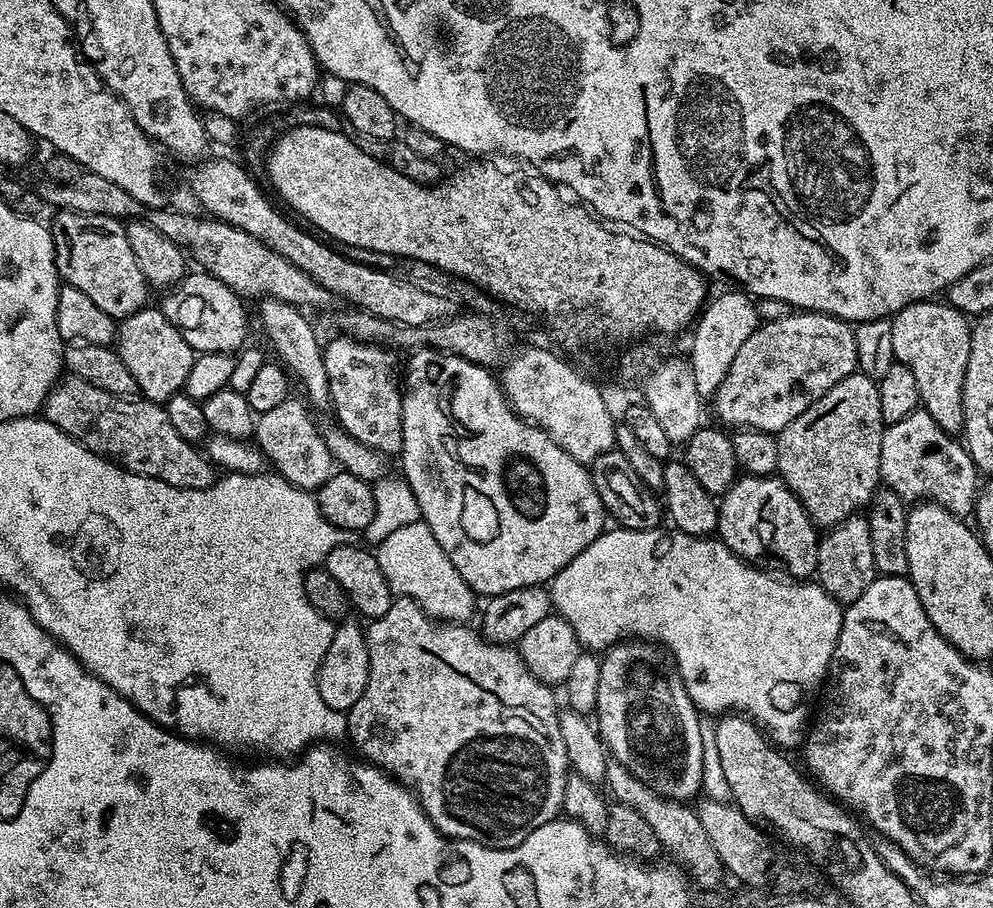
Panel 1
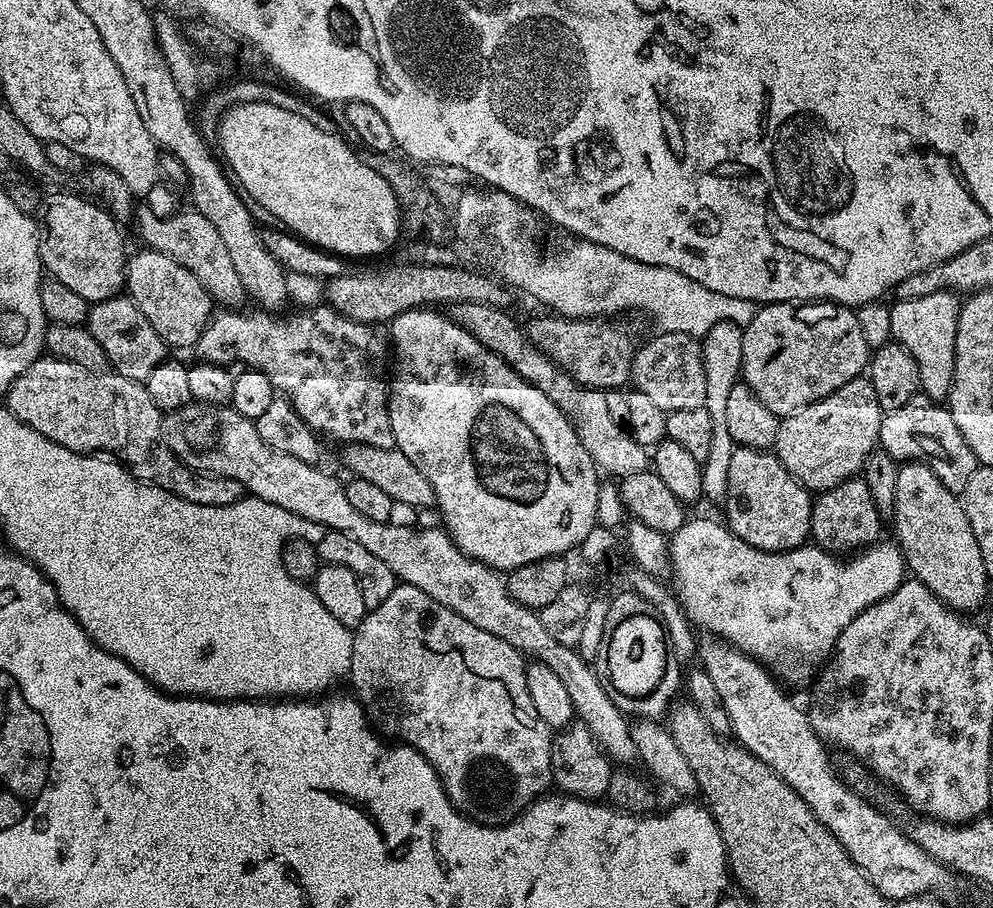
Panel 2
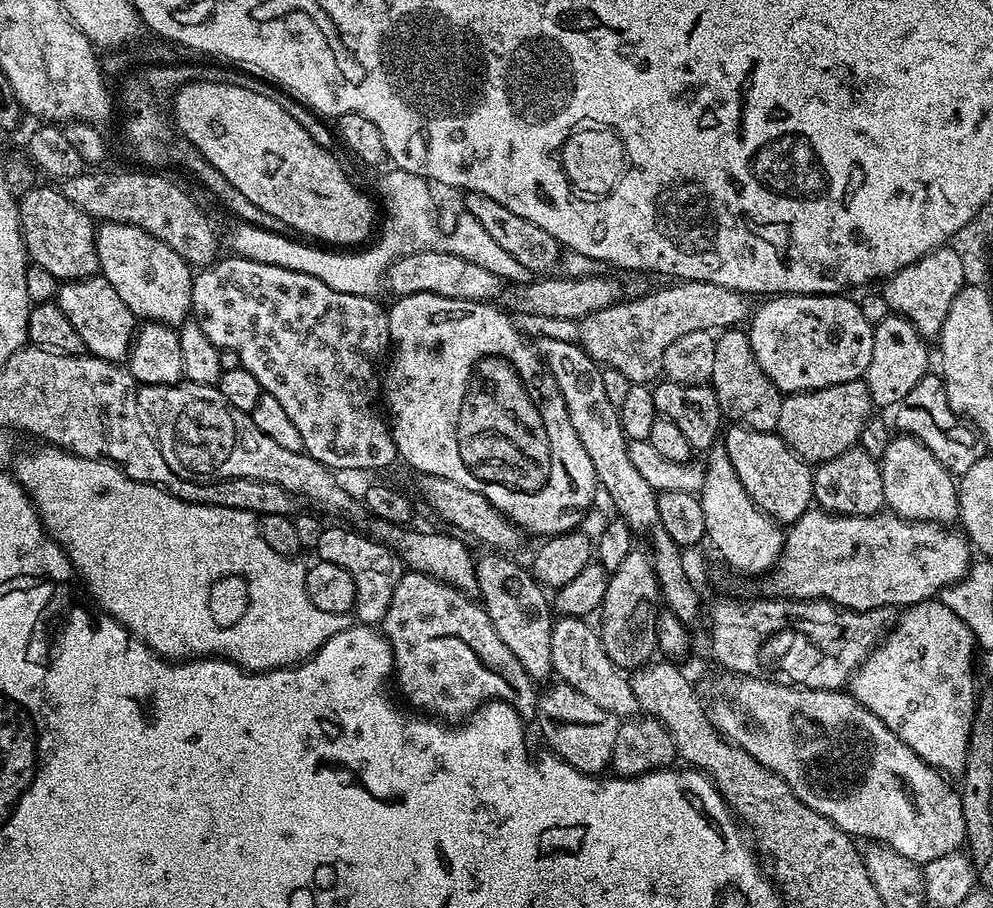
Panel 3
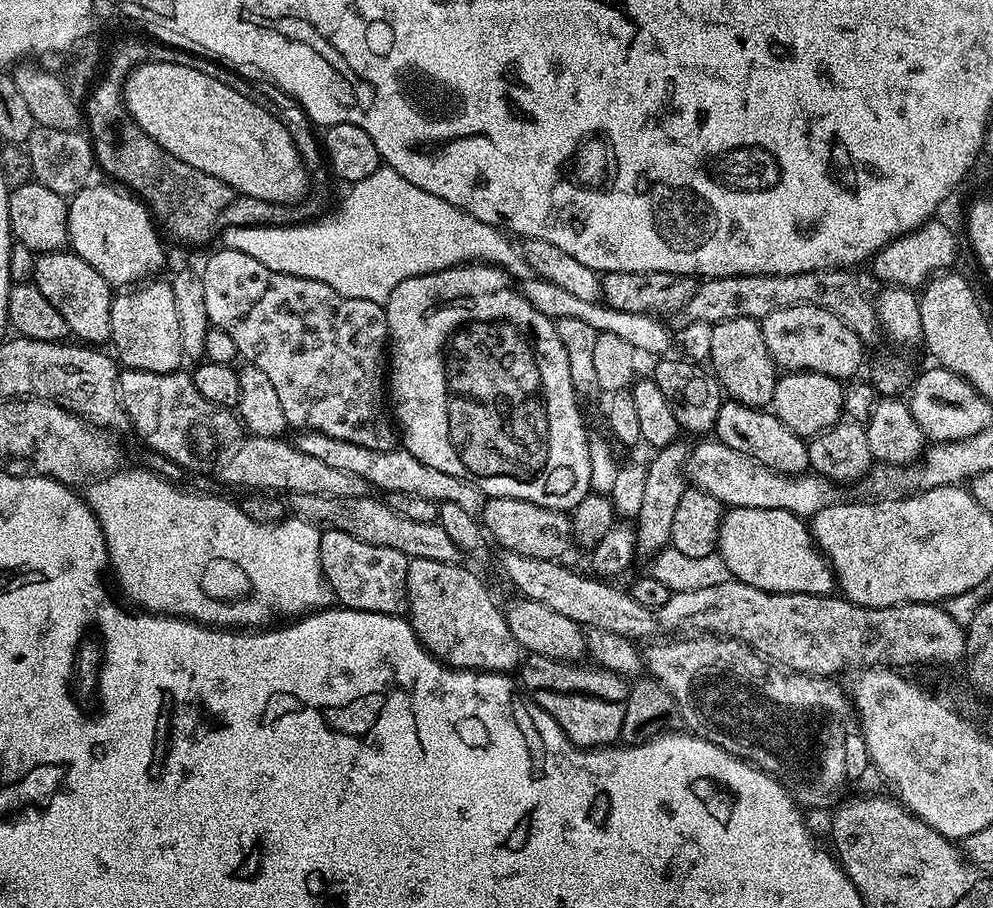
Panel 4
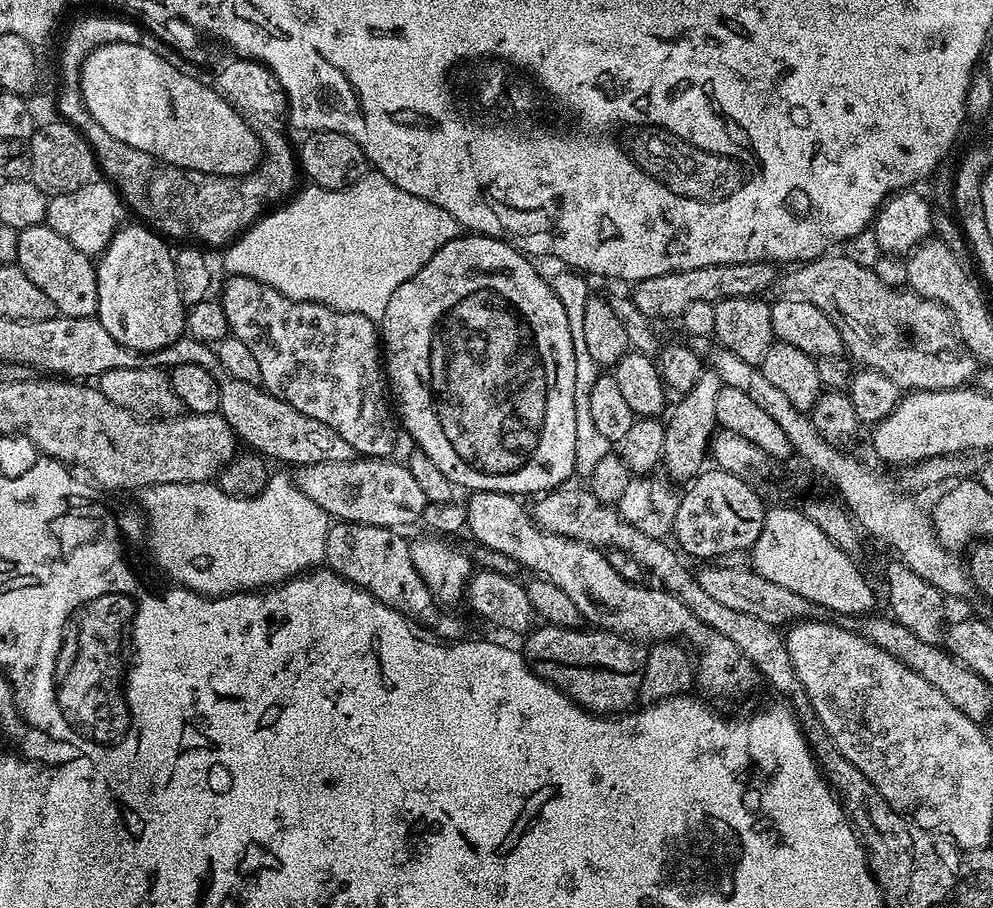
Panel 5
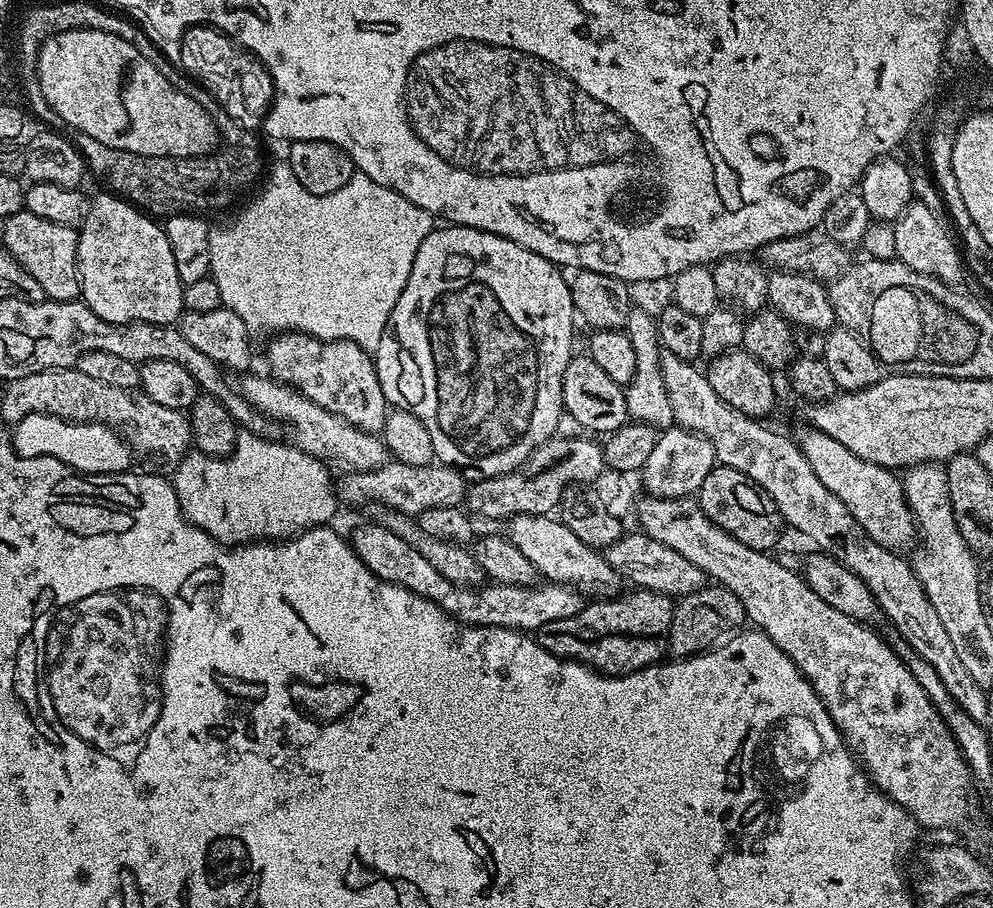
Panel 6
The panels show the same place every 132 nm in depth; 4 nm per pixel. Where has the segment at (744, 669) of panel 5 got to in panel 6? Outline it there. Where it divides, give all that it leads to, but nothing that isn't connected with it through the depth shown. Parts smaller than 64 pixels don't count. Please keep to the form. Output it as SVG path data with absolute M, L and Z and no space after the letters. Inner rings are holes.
M518 514L511 517L506 526L508 540L530 558L545 581L567 584L584 594L593 592L596 598L611 597L617 591L615 588L622 584L622 577L604 561L603 555L582 542L582 538L578 538L578 534L574 534L574 530L567 528L555 515Z

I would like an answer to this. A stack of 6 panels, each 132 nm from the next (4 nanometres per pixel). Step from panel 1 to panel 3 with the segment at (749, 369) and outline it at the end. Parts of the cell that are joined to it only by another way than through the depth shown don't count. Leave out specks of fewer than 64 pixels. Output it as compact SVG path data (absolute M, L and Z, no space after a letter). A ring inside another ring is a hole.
M829 294L826 296L777 296L775 298L765 299L761 303L764 305L757 312L755 309L751 313L750 323L746 328L748 337L750 338L750 350L754 350L754 358L762 370L762 374L766 374L766 378L774 384L781 394L813 392L826 386L838 386L842 382L854 382L863 377L864 371L870 366L870 354L874 350L874 334L872 333L874 326L866 320L865 315L859 310L857 301L855 299L847 300L848 298L844 294Z

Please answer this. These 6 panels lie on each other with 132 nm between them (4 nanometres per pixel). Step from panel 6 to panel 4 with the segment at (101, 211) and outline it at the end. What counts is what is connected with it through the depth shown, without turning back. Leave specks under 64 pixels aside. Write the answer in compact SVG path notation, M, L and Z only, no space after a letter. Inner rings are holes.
M152 278L131 290L113 295L110 310L110 330L112 331L111 347L116 347L114 356L125 369L146 370L150 374L166 374L175 372L185 363L182 350L182 337L178 331L178 313L174 306L174 290L167 279Z

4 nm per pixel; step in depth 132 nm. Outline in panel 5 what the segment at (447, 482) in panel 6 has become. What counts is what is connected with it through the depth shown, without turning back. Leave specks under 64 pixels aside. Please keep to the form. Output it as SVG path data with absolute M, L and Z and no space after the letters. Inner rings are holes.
M357 458L346 462L314 462L313 464L301 464L295 469L294 479L306 498L322 506L322 510L330 518L349 524L369 524L370 526L382 526L404 530L407 524L412 524L424 515L424 508L428 499L422 492L422 486L410 474L410 470L403 463L395 464L392 458Z

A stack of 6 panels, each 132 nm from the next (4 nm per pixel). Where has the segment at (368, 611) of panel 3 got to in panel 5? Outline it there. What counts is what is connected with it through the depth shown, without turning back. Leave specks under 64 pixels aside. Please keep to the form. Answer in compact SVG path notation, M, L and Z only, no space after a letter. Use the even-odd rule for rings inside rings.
M333 523L326 534L324 558L327 567L337 572L343 580L349 580L351 584L378 598L378 602L400 613L413 625L421 624L422 627L429 628L433 637L443 638L448 642L463 641L469 635L467 622L458 613L447 612L444 609L447 607L428 589L426 582L422 580L422 574L418 574L414 561L410 558L409 541L400 536L403 535L394 528Z

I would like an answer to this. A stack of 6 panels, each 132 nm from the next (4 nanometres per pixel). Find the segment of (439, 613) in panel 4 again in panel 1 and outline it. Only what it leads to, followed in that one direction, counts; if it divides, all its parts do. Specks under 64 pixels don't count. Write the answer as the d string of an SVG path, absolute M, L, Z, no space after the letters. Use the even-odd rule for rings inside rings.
M396 596L393 599L390 610L386 610L386 614L382 614L382 618L371 621L367 625L366 635L369 648L370 672L369 681L366 683L365 693L359 698L352 709L348 710L346 715L348 718L347 739L352 739L352 744L357 748L359 755L363 757L367 763L374 764L387 772L393 780L399 780L405 788L411 788L416 799L420 801L420 807L430 818L430 822L444 836L448 836L451 840L469 840L470 842L478 842L482 846L490 846L491 848L513 848L522 842L526 842L526 838L530 838L530 834L534 834L534 830L538 830L538 826L546 826L546 822L557 819L561 815L564 807L564 795L566 794L566 782L570 775L570 765L566 758L566 742L562 740L562 730L560 729L560 712L556 708L556 696L551 687L542 683L538 678L534 678L530 674L530 670L526 666L526 662L522 662L519 651L515 647L506 644L492 644L489 640L484 639L479 631L471 632L470 627L463 623L445 623L437 619L431 618L420 608L418 602L411 600L410 597Z

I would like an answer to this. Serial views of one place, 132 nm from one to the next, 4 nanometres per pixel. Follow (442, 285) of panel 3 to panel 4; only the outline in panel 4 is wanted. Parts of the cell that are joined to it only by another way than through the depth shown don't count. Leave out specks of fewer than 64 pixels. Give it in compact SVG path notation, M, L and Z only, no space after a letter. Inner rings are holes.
M527 277L520 286L527 301L530 302L536 310L553 320L562 318L576 318L582 322L588 323L596 332L606 332L618 335L625 339L630 345L634 346L639 353L654 354L653 356L662 356L670 348L670 334L663 325L664 322L655 316L644 314L627 313L626 311L614 310L608 305L597 302L587 302L579 299L562 288L556 286L552 281L544 280L539 277Z

